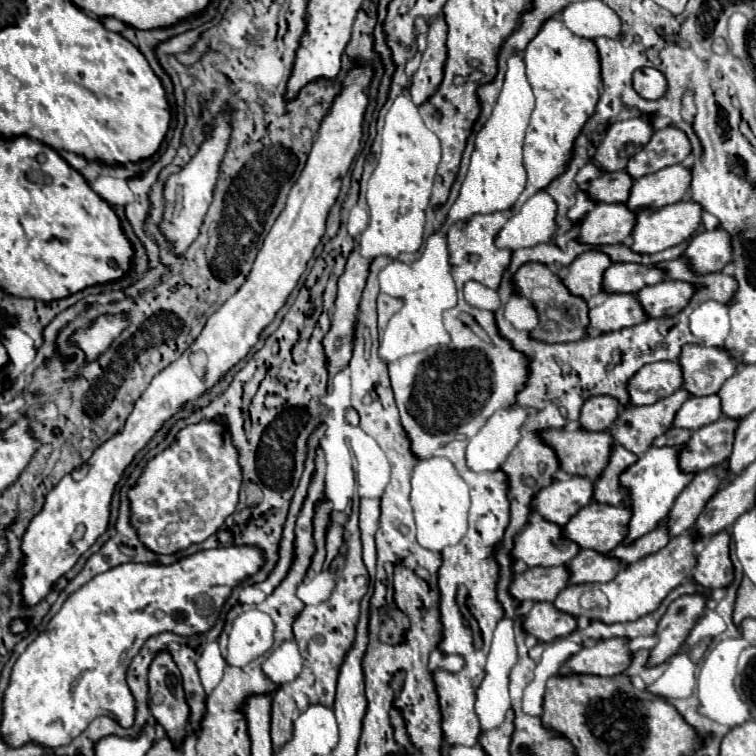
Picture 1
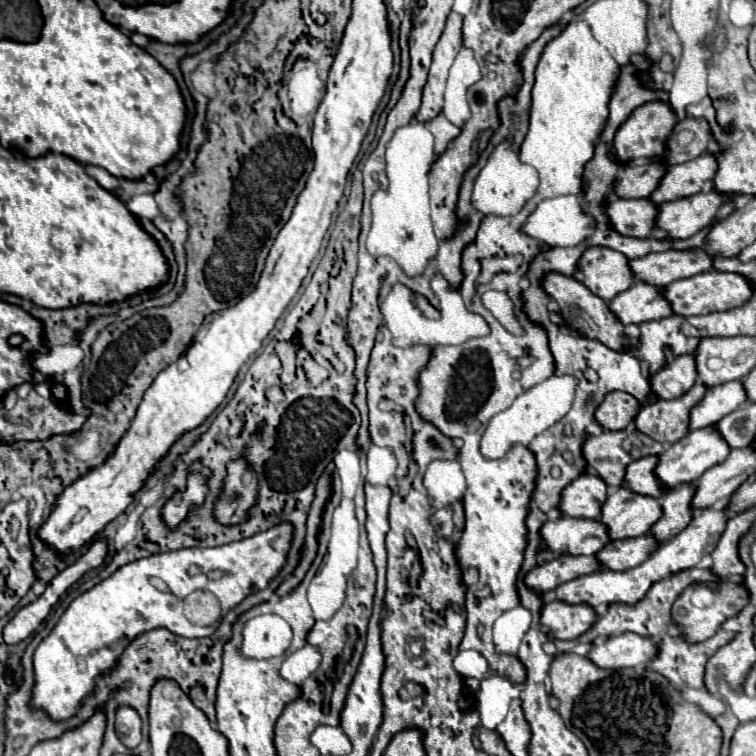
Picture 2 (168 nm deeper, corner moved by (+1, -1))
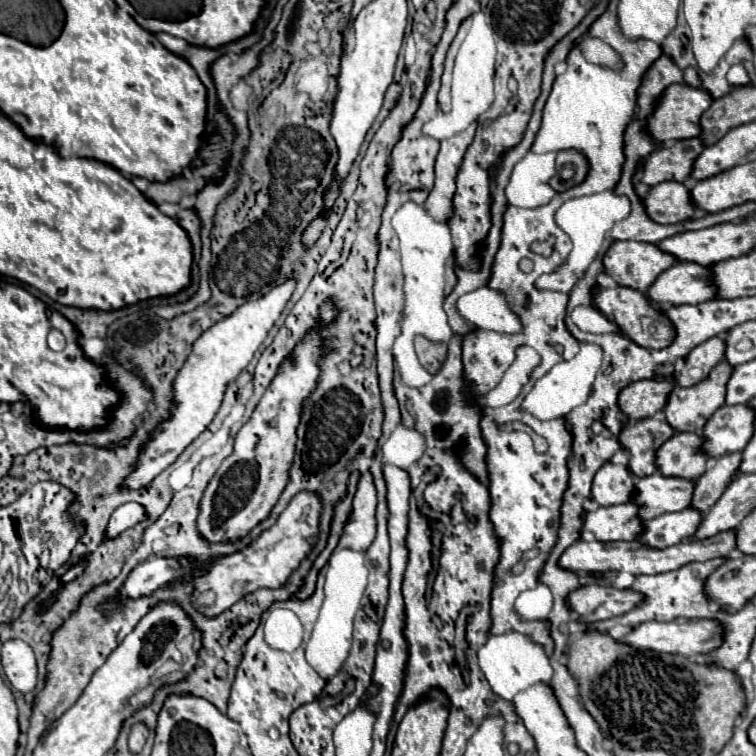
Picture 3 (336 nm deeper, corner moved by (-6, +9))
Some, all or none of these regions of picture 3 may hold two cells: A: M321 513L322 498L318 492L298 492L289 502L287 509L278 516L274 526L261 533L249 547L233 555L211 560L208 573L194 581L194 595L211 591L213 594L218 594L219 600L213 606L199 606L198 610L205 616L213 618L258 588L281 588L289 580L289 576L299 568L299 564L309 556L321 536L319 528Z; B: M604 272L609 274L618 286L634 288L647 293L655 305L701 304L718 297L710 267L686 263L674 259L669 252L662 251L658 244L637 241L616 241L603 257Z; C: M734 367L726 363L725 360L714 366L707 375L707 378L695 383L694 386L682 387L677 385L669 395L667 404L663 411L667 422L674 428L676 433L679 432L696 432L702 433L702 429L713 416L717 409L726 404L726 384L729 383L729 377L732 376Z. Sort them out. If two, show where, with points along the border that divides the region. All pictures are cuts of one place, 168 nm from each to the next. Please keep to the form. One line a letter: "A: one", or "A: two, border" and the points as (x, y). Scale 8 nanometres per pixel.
A: one
B: two, border (678, 261), (668, 267), (650, 285), (646, 292)
C: one

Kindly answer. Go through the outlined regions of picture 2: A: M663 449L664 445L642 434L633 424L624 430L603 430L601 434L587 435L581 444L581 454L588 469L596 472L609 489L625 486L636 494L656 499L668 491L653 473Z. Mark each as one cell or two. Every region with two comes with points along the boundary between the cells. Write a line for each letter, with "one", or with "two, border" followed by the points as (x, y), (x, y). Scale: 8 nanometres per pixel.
A: two, border (657, 456), (646, 455), (634, 459), (625, 468), (623, 474), (624, 485)

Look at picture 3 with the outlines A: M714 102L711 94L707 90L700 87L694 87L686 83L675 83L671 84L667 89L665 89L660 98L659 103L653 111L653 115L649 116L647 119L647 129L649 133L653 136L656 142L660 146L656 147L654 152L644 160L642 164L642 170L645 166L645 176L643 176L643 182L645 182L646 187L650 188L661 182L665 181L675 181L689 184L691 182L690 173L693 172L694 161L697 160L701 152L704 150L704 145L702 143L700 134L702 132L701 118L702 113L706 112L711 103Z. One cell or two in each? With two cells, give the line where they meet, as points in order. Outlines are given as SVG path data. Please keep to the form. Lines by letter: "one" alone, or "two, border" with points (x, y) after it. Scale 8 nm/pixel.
A: two, border (699, 137), (667, 141), (660, 145)

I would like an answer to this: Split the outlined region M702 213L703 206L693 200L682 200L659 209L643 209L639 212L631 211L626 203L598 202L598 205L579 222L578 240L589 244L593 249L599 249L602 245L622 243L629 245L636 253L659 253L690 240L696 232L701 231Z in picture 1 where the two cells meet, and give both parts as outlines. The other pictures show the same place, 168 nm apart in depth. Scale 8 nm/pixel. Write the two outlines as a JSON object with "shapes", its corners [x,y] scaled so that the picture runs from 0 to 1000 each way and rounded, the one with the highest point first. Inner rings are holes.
{"shapes":[[[[897,266],[872,276],[851,276],[843,280],[843,291],[836,308],[836,332],[847,336],[865,336],[885,329],[892,324],[899,324],[914,316],[921,307],[927,306],[930,272],[921,266]]],[[[798,269],[776,282],[766,294],[765,317],[792,329],[804,323],[835,323],[843,280],[835,279],[828,269]]]]}

